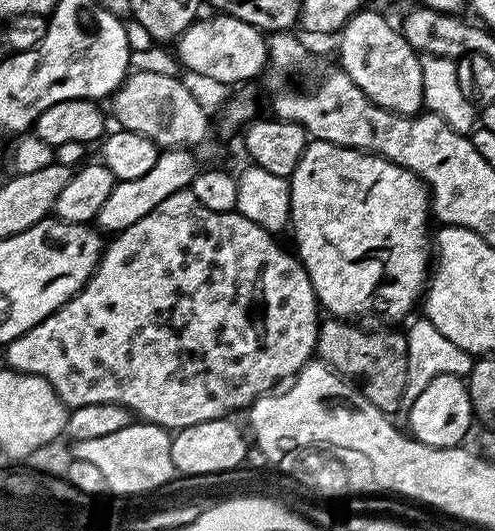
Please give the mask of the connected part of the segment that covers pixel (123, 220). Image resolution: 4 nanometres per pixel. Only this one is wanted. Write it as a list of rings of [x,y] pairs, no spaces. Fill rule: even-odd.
[[[165,148],[160,151],[155,164],[152,164],[143,176],[138,179],[127,179],[118,181],[114,185],[111,196],[107,196],[107,201],[103,203],[103,208],[99,208],[95,222],[102,231],[120,232],[131,228],[135,220],[143,220],[155,204],[163,204],[167,196],[175,192],[192,187],[193,177],[197,174],[199,163],[193,159],[194,151],[189,148]]]

